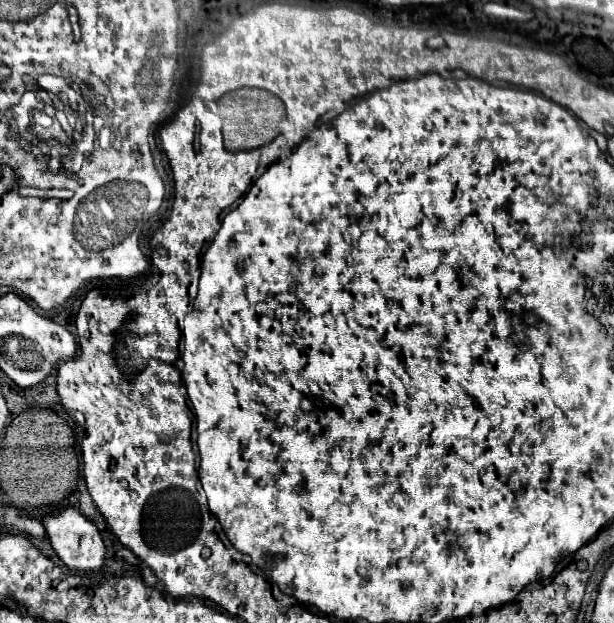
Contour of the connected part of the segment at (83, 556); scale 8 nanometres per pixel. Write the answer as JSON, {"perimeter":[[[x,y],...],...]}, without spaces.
{"perimeter":[[[71,507],[57,509],[43,517],[43,525],[47,529],[47,537],[49,537],[55,553],[69,569],[91,571],[91,573],[99,573],[103,569],[103,565],[107,561],[107,549],[99,535],[99,529],[95,527],[95,523],[85,519],[77,509],[71,509]]]}

